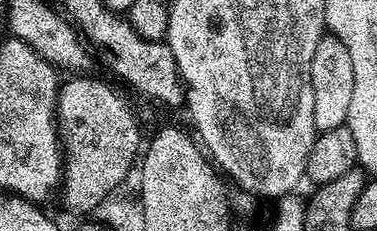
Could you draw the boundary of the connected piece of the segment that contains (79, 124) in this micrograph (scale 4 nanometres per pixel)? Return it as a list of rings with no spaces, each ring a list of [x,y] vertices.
[[[76,73],[73,79],[65,78],[60,87],[60,97],[57,103],[57,114],[58,114],[58,129],[62,134],[62,153],[64,156],[64,174],[62,176],[62,192],[64,191],[64,197],[68,201],[69,205],[73,207],[76,211],[88,211],[88,213],[95,212],[98,201],[102,197],[106,197],[111,190],[116,187],[125,186],[129,181],[128,174],[133,174],[134,168],[138,163],[138,156],[142,151],[142,139],[140,143],[140,123],[136,120],[136,111],[132,108],[132,103],[119,91],[121,88],[117,86],[115,82],[107,83],[104,79],[95,79],[92,75],[84,75],[88,73]]]

